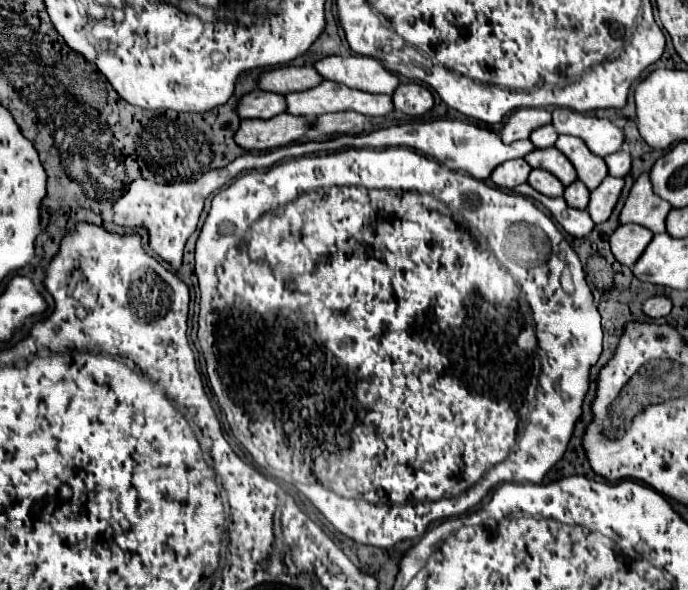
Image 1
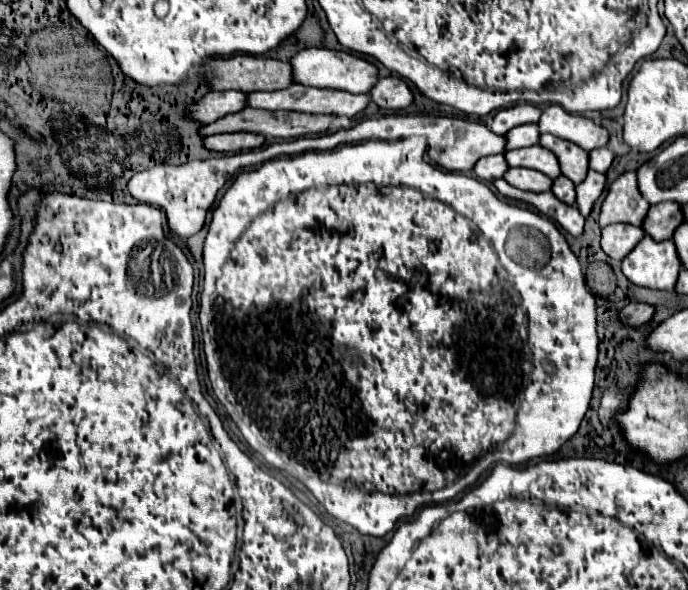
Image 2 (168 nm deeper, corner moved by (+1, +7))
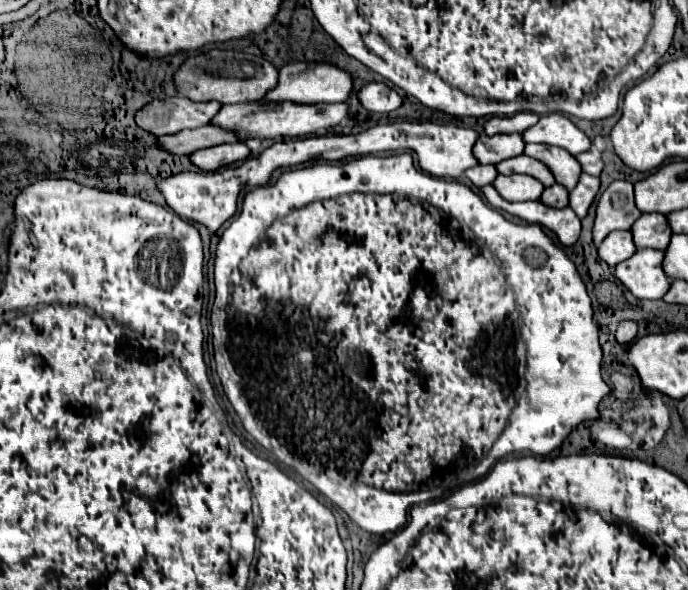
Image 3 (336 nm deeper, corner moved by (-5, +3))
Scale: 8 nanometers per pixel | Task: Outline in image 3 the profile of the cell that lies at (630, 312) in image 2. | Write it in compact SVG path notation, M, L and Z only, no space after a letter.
M622 320L616 328L616 340L620 344L632 342L636 338L636 334L638 334L638 324L634 320Z

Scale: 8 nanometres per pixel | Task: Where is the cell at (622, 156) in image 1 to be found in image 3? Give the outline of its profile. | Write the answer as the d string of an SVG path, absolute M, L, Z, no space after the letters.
M582 152L576 156L578 162L582 164L582 170L586 174L592 174L592 176L600 176L602 168L604 168L604 162L600 158L600 154L594 154L594 152Z

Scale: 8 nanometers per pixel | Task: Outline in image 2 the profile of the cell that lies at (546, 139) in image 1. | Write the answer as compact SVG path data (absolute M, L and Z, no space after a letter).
M524 124L524 126L516 126L514 130L508 130L504 134L506 140L506 152L514 150L514 148L526 148L526 146L534 146L538 142L540 134L536 130L536 124Z

